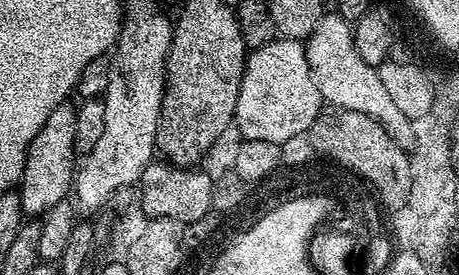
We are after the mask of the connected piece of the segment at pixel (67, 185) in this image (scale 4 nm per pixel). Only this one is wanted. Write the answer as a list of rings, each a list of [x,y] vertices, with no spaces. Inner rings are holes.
[[[72,104],[57,105],[55,111],[47,115],[47,123],[39,127],[39,135],[31,139],[29,153],[25,157],[25,166],[19,172],[21,211],[26,218],[40,218],[51,207],[55,207],[55,203],[66,200],[74,188],[75,166],[79,161],[79,154],[75,147],[76,114],[77,110]]]

